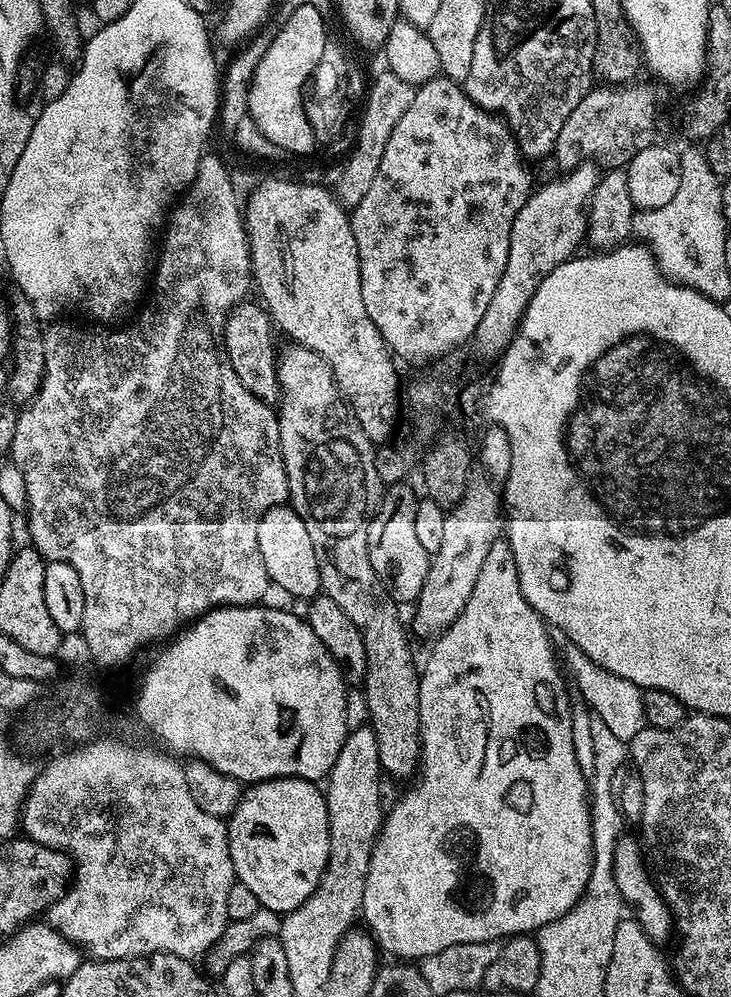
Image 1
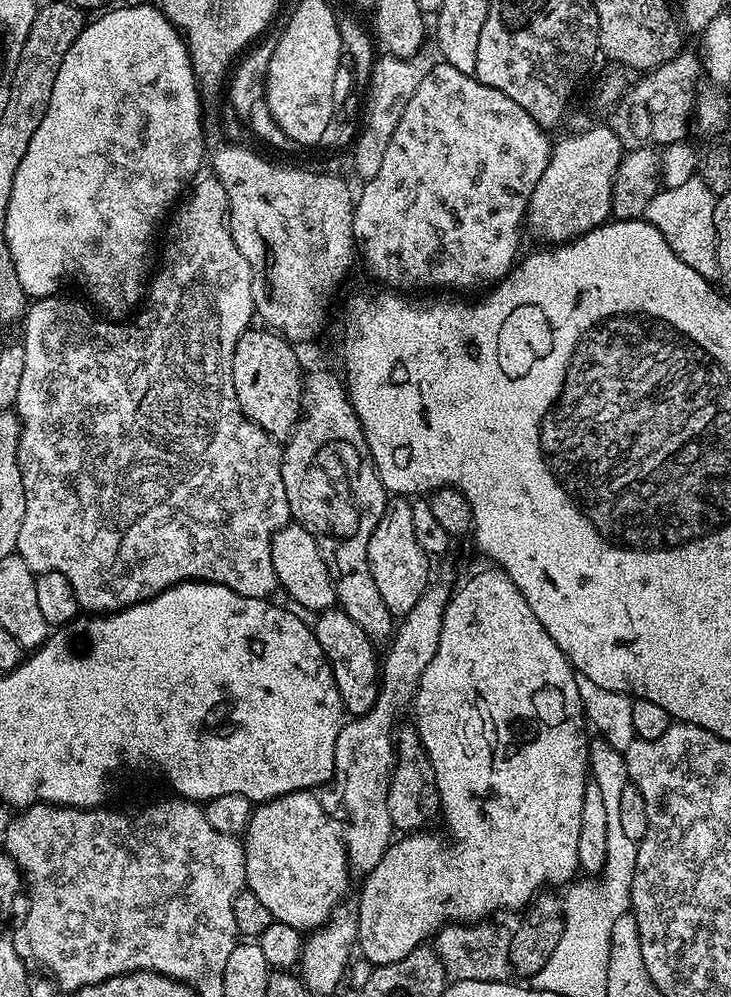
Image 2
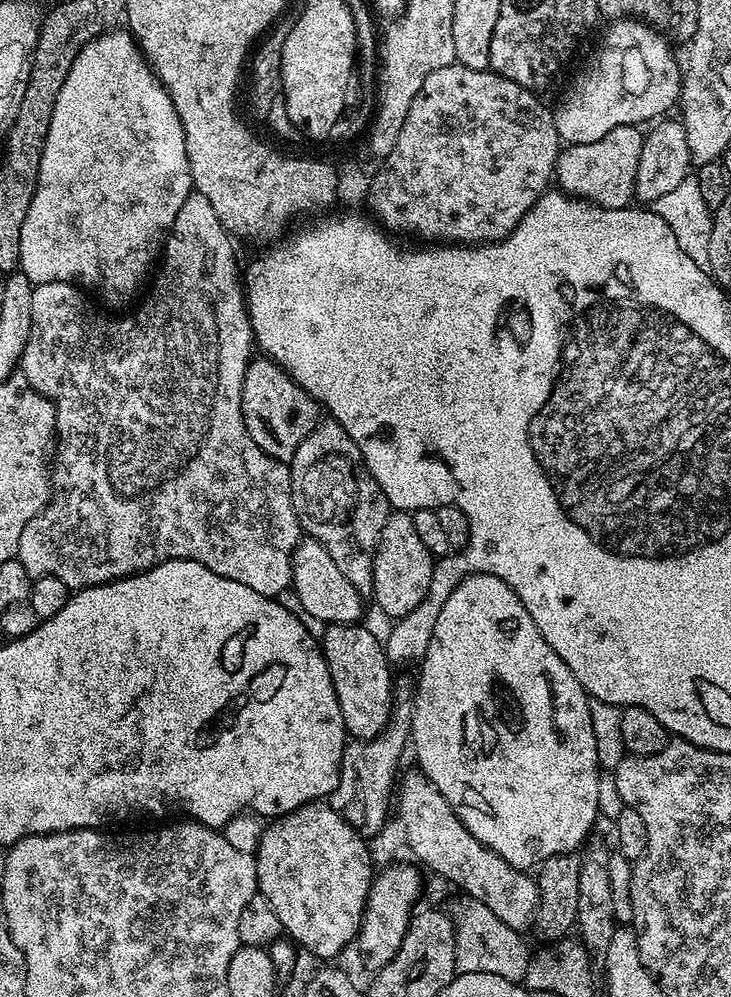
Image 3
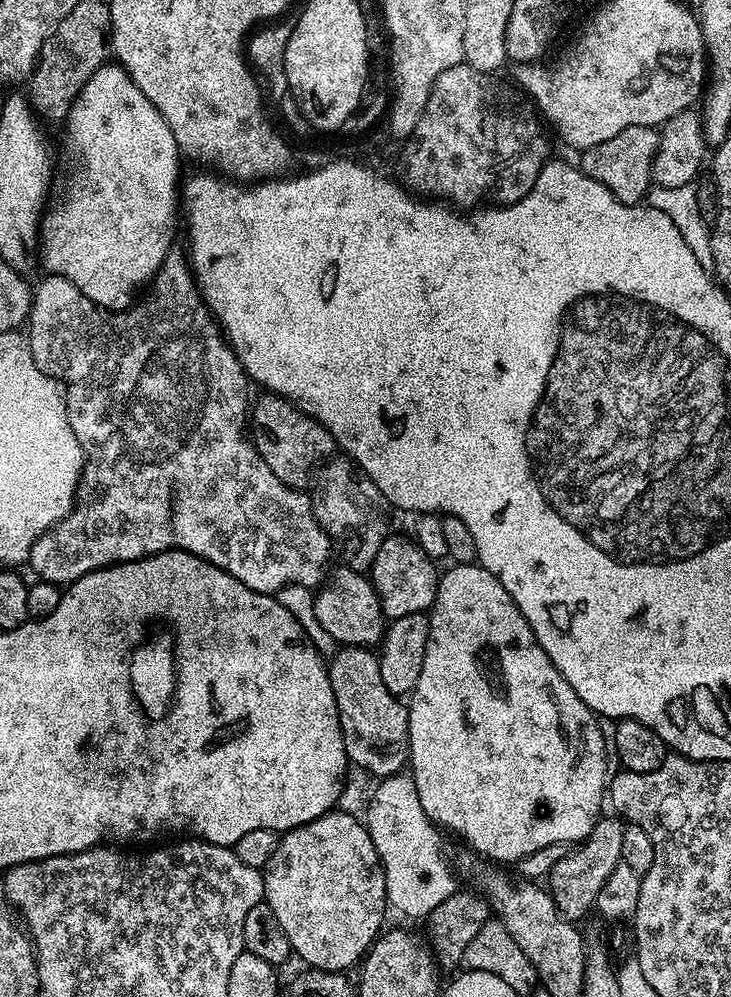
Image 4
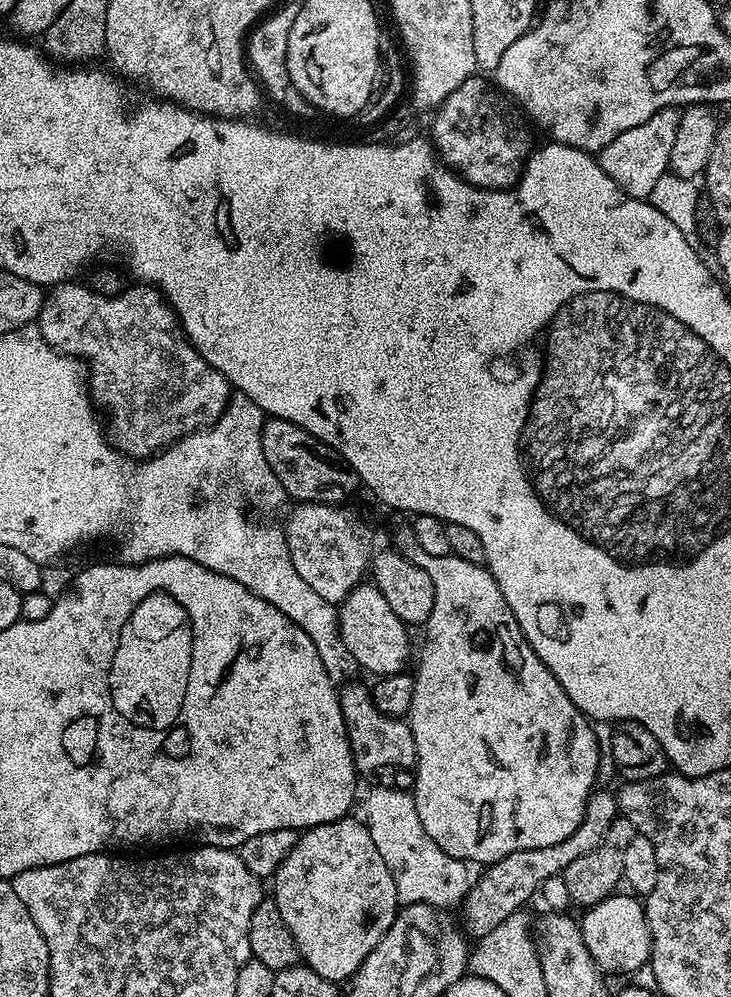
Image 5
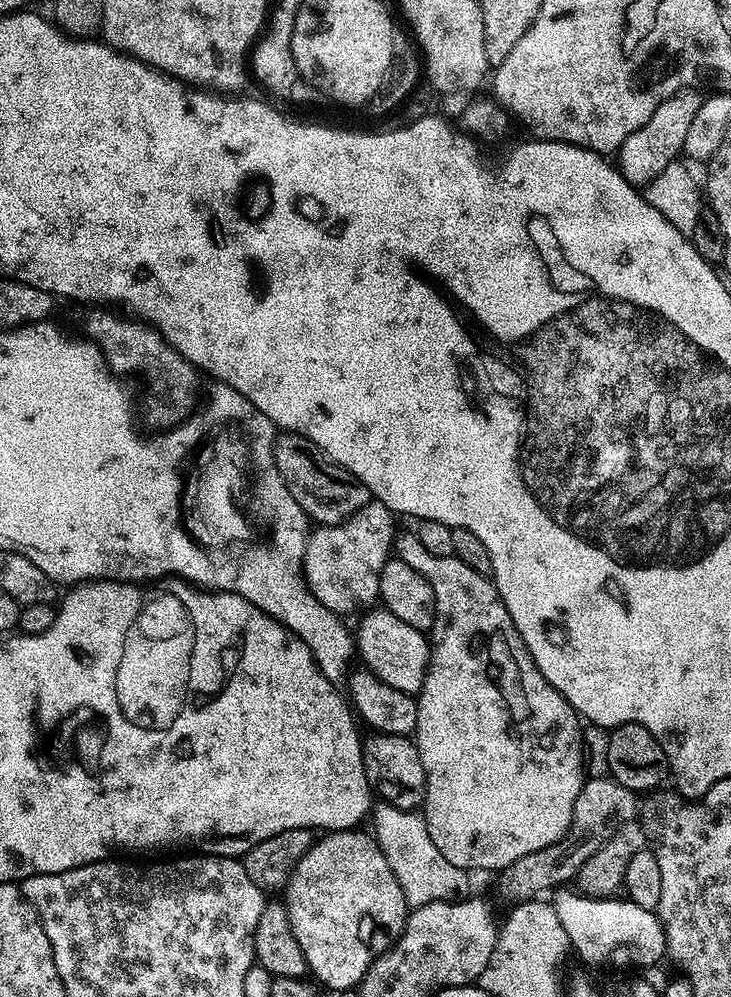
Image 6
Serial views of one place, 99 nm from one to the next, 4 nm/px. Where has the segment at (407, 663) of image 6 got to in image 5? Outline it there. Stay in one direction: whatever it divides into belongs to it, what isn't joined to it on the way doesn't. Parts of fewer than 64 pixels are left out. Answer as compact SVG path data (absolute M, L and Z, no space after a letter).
M361 582L338 605L338 619L342 642L346 642L346 650L350 650L353 661L360 664L376 678L395 676L405 671L404 663L408 660L408 632L403 620L390 610L390 602L382 598L382 594L371 582Z

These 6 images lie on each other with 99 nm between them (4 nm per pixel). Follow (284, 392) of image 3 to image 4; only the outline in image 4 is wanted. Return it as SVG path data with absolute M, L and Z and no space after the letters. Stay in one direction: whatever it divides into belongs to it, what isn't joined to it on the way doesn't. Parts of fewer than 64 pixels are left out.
M264 394L257 404L255 401L251 405L250 436L260 451L260 457L266 466L270 466L270 470L274 470L276 477L286 486L301 490L309 487L314 469L323 465L335 453L332 451L338 448L335 438L321 424L288 400L271 394Z

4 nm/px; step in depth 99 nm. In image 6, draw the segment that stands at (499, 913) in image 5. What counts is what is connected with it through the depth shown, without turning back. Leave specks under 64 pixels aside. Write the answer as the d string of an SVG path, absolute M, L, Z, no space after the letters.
M604 774L594 777L593 780L592 777L585 779L574 802L574 814L566 834L558 838L558 842L542 846L542 850L534 850L534 854L526 854L515 860L506 870L509 890L517 892L520 898L536 898L544 894L547 888L556 890L567 885L567 880L575 881L586 858L590 858L594 850L604 845L620 829L621 824L635 821L641 808L637 793L631 792L617 780Z

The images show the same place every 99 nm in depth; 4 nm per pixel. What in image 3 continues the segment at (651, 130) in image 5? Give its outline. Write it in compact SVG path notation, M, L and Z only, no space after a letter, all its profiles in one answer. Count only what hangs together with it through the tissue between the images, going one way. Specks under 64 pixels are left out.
M627 124L614 126L614 130L610 130L610 134L602 134L598 142L567 145L556 160L554 180L559 191L579 196L581 200L603 208L629 207L634 200L636 170L643 141L644 132L635 124Z

